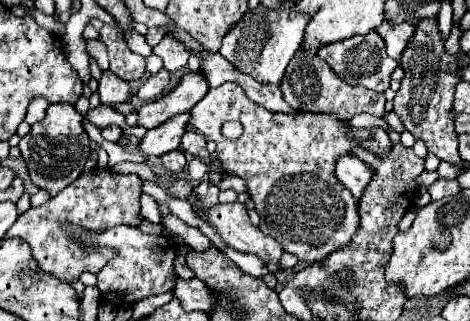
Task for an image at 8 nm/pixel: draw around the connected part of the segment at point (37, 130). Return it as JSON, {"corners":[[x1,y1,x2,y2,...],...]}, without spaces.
{"corners":[[51,104,41,122,31,126,31,132,21,138,19,150,23,160,27,162,29,176,35,186,51,192,55,196,63,188,67,188,79,174,83,172,85,162,89,160,89,136,83,128,83,114,75,110,73,104]]}

